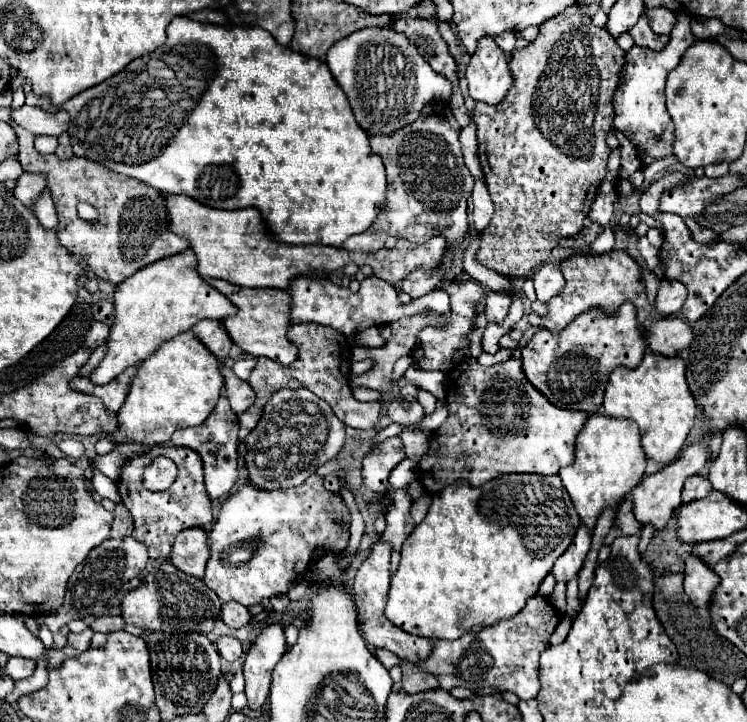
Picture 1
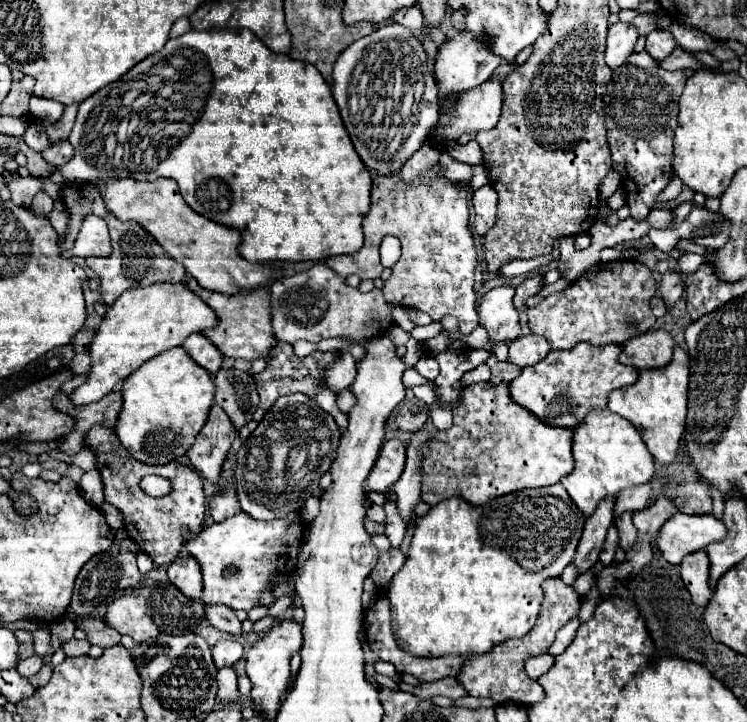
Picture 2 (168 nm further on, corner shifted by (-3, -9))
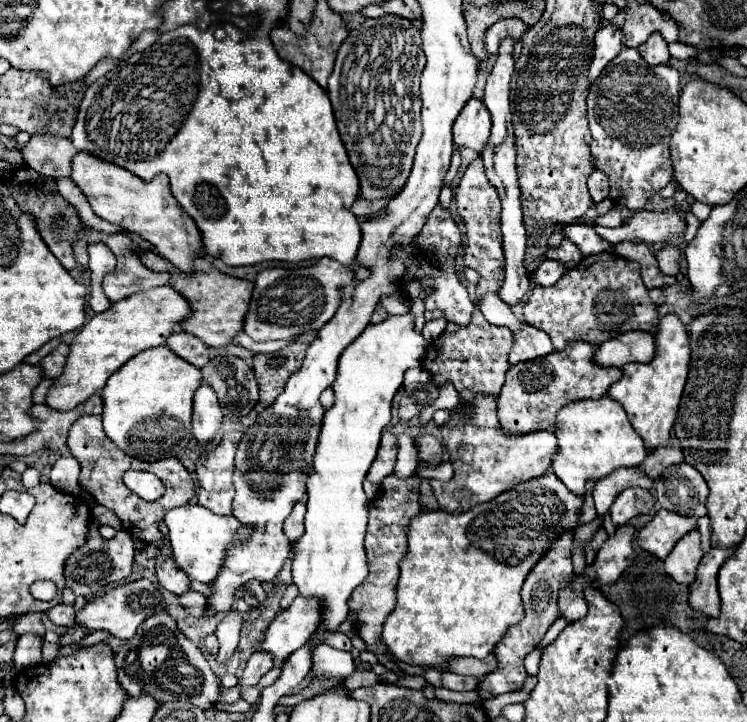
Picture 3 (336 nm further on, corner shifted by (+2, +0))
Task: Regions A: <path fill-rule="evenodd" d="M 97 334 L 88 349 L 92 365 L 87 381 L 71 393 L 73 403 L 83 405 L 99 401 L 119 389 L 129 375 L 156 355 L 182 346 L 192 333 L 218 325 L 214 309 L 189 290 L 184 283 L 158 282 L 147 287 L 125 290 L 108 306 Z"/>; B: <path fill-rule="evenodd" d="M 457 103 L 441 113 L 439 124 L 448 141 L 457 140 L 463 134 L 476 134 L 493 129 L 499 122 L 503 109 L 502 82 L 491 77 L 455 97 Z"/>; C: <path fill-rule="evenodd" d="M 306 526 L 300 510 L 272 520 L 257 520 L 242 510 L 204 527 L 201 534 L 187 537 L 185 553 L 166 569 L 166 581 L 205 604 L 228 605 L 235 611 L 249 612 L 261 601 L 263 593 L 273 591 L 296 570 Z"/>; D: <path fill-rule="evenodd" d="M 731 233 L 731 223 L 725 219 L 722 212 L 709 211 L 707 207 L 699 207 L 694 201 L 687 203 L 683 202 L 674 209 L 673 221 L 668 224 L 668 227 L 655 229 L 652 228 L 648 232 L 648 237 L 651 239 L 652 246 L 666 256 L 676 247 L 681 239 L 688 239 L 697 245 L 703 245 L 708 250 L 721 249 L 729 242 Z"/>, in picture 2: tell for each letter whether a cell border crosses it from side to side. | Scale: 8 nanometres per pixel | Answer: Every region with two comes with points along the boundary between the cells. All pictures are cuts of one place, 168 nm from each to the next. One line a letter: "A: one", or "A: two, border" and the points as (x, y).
A: one
B: one
C: two, border (185, 553), (189, 553), (200, 564), (203, 584), (200, 599)
D: one

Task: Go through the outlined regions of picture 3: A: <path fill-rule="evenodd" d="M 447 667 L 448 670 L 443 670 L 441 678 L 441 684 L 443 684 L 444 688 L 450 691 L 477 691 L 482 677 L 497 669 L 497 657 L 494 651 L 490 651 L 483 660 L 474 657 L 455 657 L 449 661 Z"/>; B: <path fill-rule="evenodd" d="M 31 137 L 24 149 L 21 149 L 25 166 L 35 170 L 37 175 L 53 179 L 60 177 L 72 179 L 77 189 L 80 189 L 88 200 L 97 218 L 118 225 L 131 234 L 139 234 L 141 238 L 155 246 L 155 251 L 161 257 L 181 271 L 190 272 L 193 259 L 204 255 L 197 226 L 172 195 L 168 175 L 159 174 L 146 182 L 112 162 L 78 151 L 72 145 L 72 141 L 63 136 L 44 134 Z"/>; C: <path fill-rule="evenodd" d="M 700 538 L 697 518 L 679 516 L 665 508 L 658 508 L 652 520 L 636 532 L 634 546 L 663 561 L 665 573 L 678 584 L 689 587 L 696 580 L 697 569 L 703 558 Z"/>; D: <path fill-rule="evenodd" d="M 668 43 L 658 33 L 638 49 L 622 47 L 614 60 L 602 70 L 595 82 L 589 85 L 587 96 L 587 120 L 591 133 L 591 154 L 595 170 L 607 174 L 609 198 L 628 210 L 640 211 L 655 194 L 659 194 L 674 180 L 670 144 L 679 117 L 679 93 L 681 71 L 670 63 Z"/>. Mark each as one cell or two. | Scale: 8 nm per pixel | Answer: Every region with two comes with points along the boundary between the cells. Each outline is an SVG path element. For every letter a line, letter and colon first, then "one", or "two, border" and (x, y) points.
A: two, border (448, 670), (463, 675), (474, 675), (480, 679)
B: two, border (78, 151), (71, 158), (69, 177)
C: two, border (696, 529), (688, 531), (673, 546), (663, 561)
D: two, border (637, 49), (639, 55), (651, 66), (670, 64)

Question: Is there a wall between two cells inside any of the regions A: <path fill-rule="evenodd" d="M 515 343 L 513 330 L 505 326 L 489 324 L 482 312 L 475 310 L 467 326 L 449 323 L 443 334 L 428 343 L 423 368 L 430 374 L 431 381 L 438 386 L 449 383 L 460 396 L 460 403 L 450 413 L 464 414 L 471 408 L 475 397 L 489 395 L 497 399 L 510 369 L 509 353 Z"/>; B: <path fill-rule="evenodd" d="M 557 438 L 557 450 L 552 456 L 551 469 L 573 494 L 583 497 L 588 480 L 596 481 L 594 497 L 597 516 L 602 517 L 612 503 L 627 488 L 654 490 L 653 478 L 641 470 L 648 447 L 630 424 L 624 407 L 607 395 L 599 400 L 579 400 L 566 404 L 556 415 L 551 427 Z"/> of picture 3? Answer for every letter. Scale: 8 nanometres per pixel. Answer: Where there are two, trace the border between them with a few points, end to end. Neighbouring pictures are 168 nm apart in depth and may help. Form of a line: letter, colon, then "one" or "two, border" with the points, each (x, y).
A: one
B: two, border (639, 467), (619, 467), (596, 481)

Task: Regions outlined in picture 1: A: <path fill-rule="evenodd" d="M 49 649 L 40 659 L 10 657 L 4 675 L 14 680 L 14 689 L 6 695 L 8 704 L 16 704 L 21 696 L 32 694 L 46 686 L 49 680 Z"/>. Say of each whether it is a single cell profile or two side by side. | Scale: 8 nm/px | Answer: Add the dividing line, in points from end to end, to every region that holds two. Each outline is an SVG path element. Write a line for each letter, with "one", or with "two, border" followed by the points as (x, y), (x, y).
A: two, border (37, 660), (29, 676), (14, 681)

